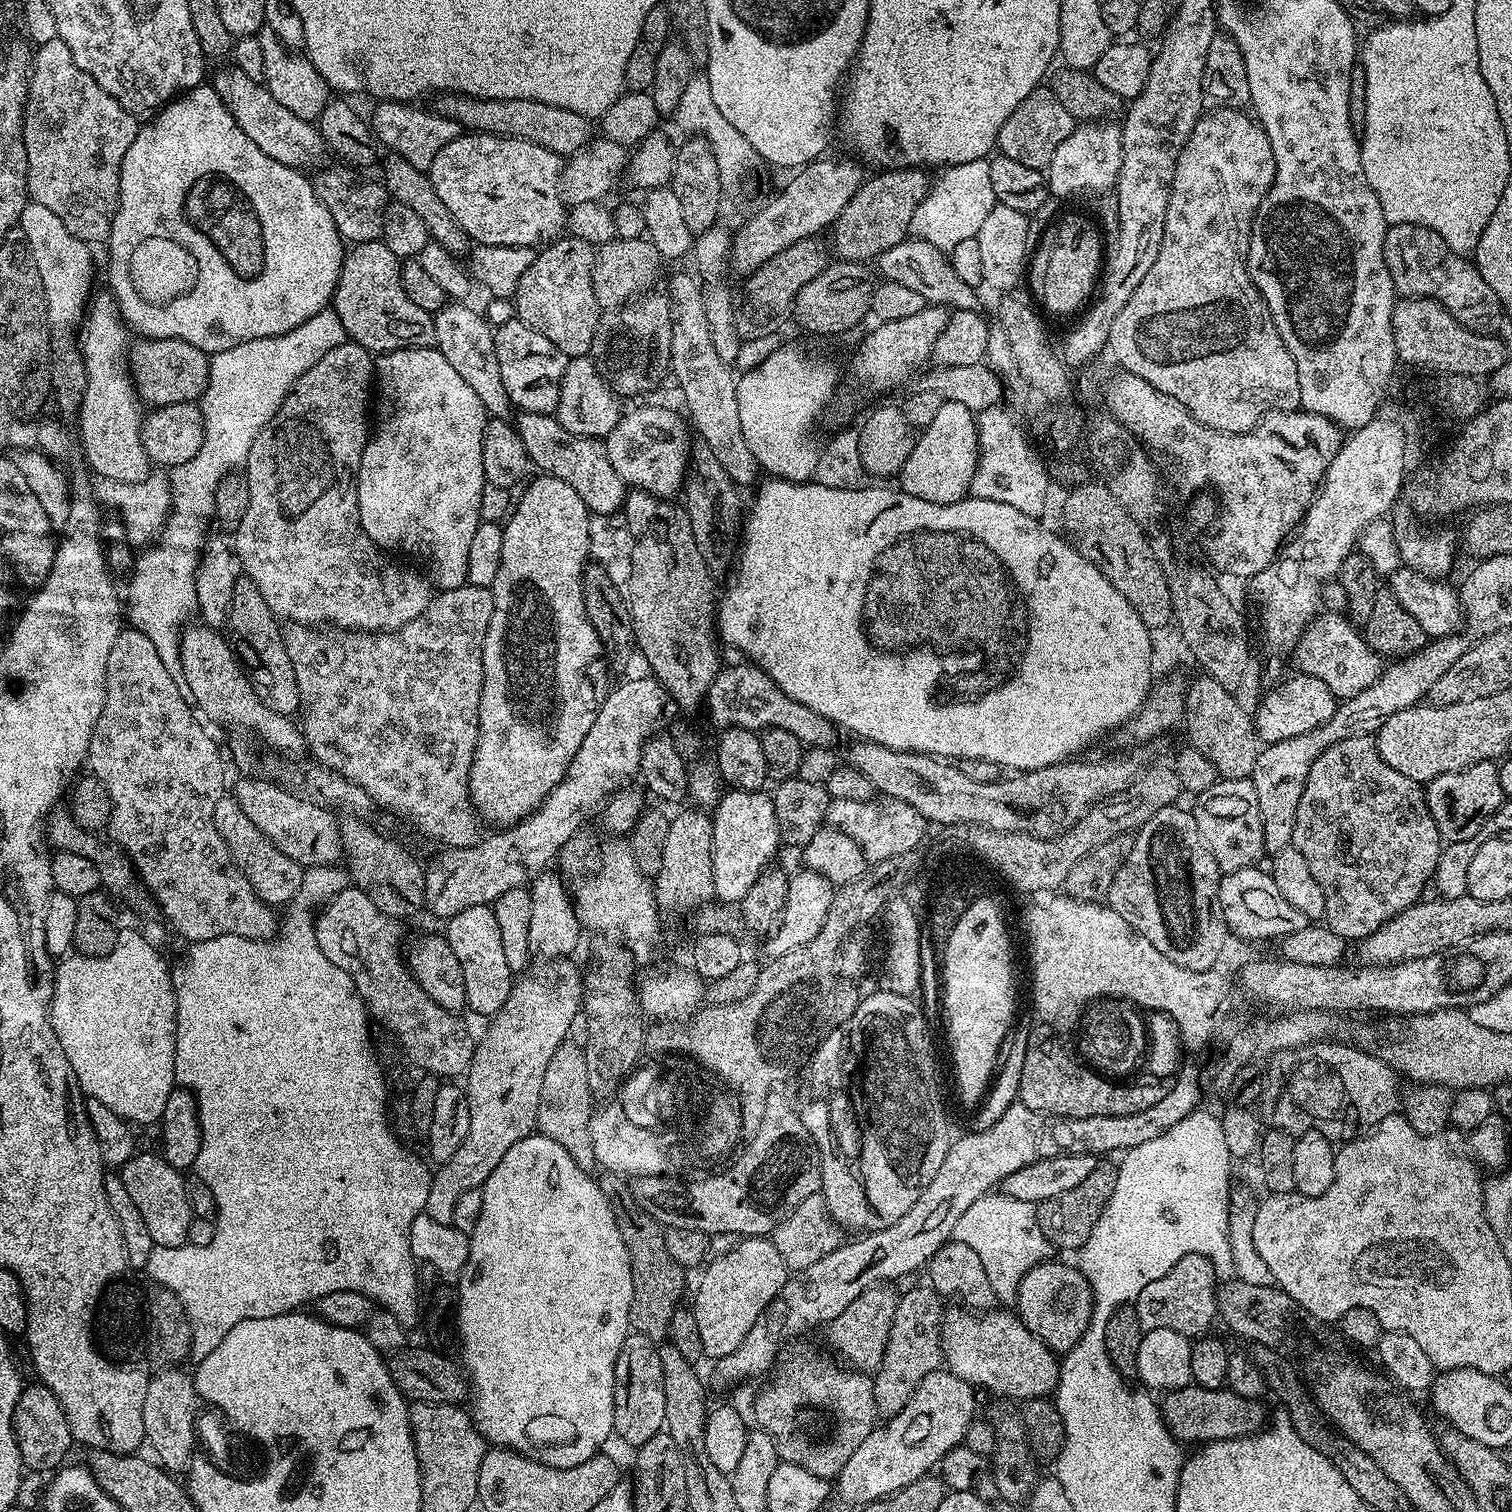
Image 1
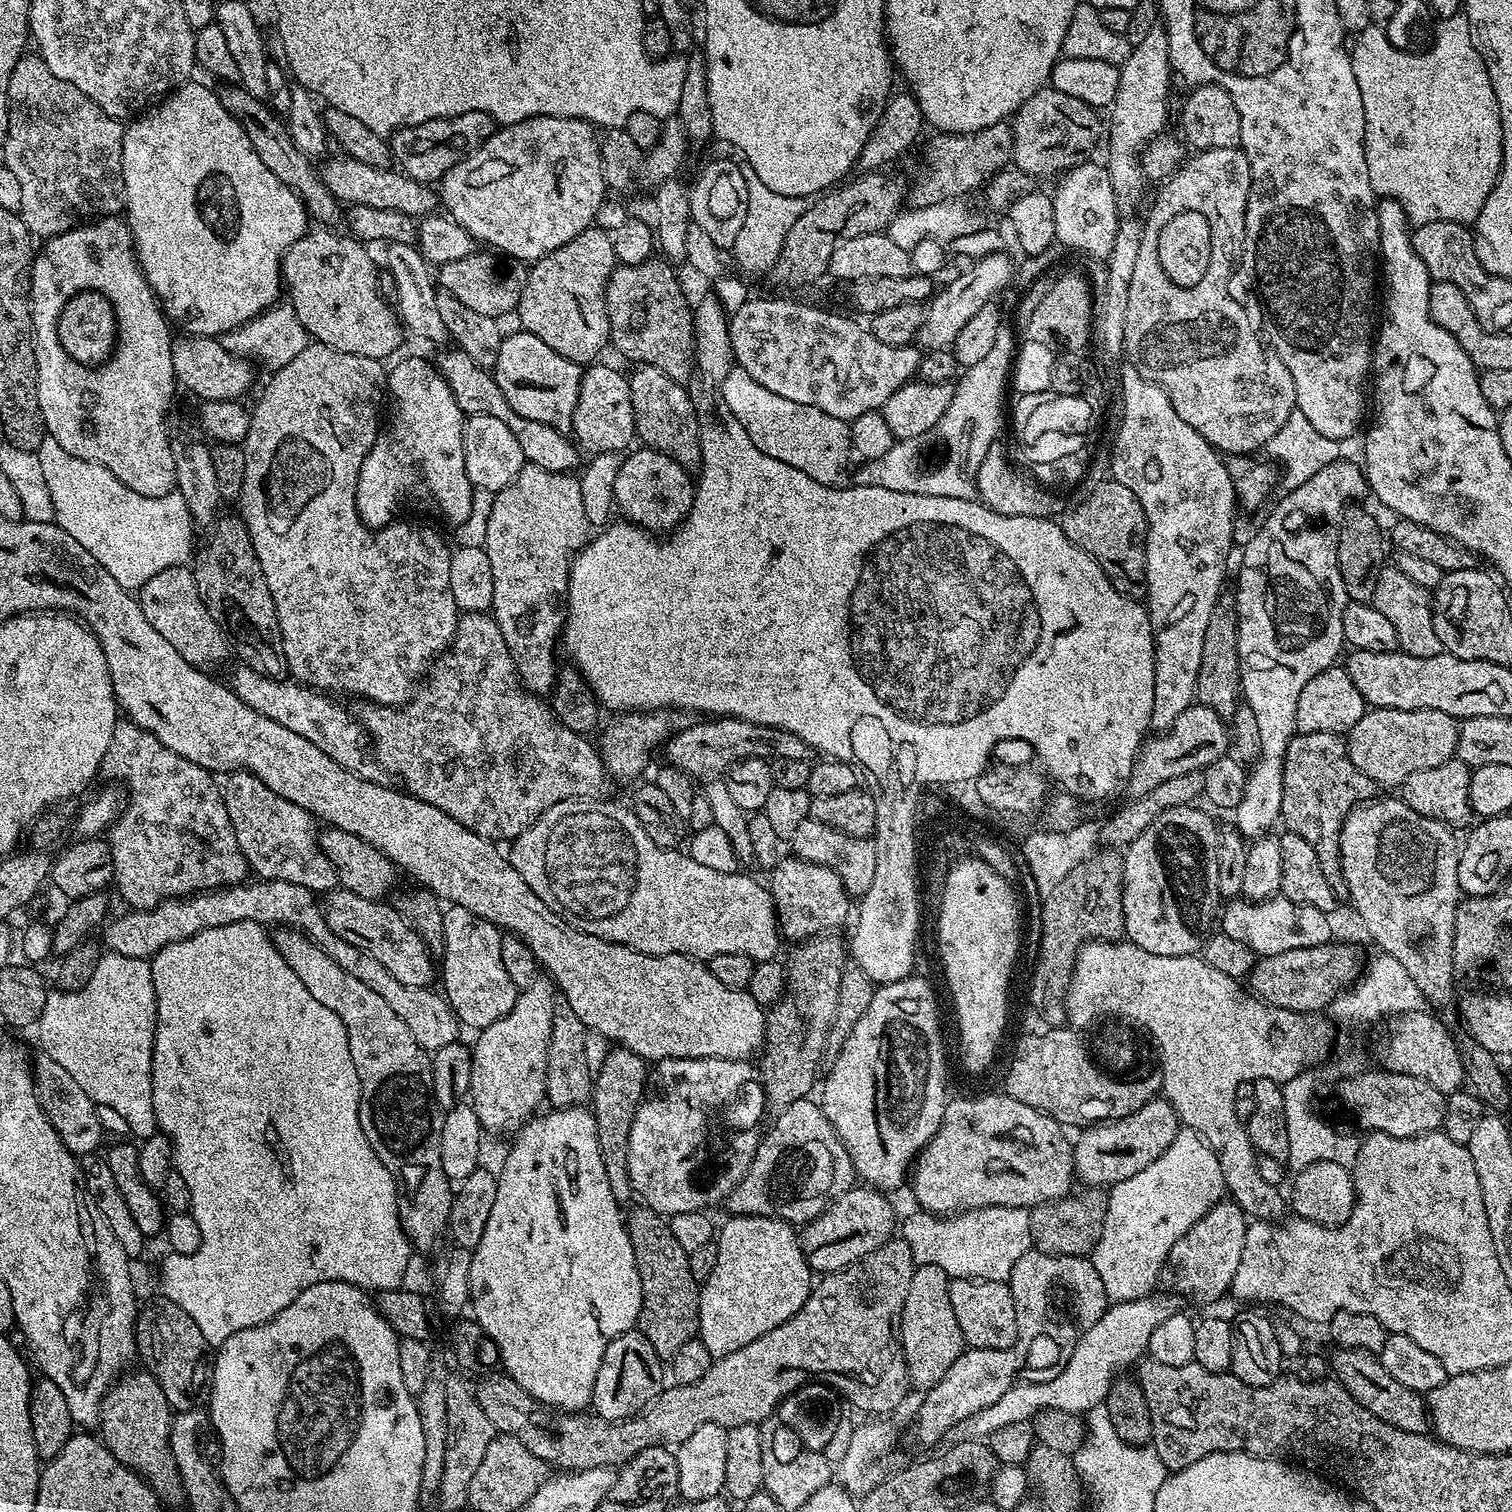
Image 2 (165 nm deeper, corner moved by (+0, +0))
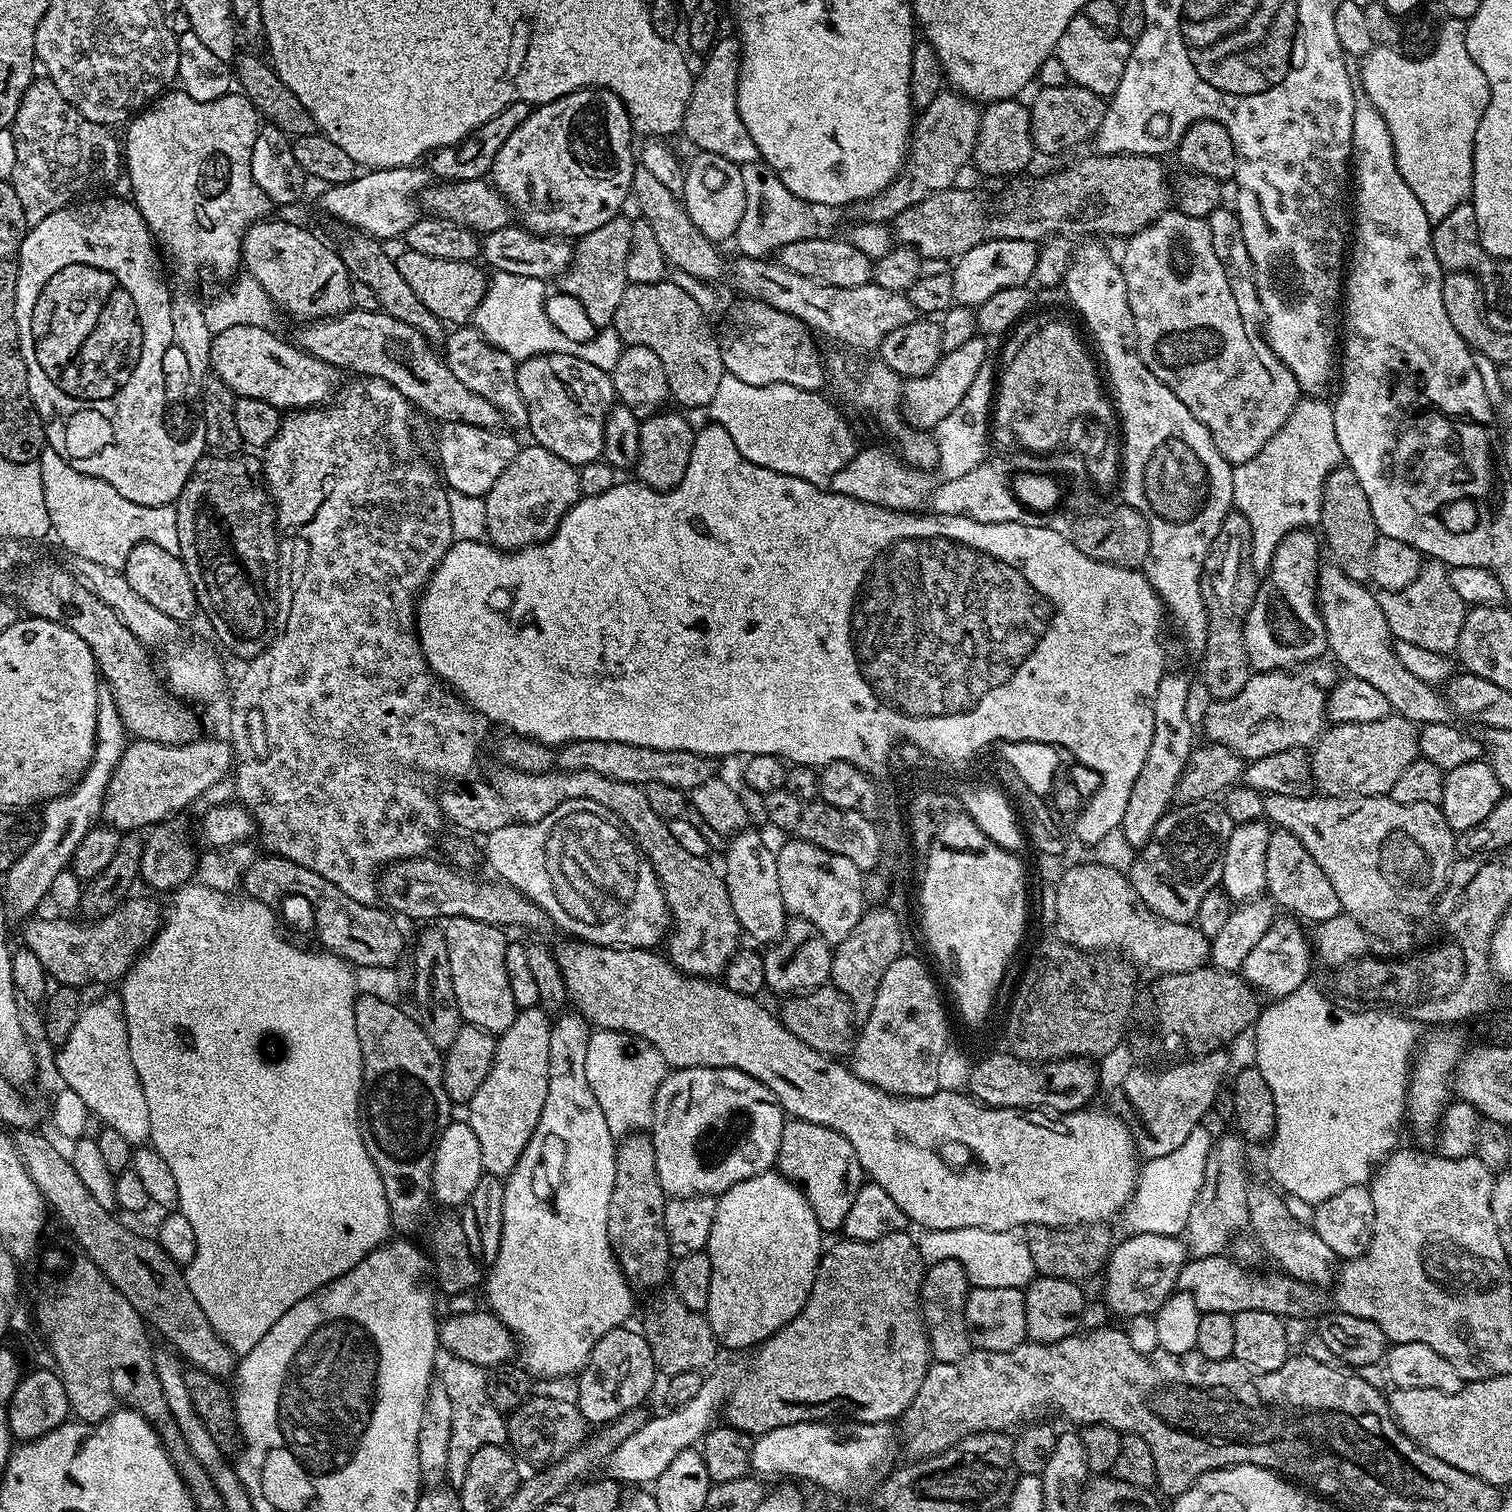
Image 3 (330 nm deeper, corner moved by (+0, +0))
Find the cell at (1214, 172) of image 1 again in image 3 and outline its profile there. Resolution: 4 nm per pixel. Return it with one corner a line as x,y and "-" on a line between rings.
1177,210
1163,212
1153,224
1146,226
1140,232
1135,232
1133,236
1127,237
1125,244
1128,245
1124,248
1124,260
1122,256
1122,271
1126,282
1126,294
1130,298
1130,310
1134,314
1134,326
1138,334
1138,350
1142,362
1146,362
1146,366
1154,374
1154,378
1161,380
1186,406
1186,410
1190,410
1190,414
1194,414
1194,418
1198,418
1198,422
1202,422
1202,426
1206,426
1206,430
1210,430
1210,438
1214,438
1214,446
1218,446
1222,458
1226,458
1229,464
1235,466
1254,458
1254,454
1258,454
1258,450
1262,450
1262,446
1266,446
1266,442
1270,442
1270,438
1274,438
1274,434
1278,434
1278,430
1282,430
1286,418
1290,418
1294,406
1302,399
1302,393
1294,374
1281,360
1260,362
1254,356
1250,342
1246,342
1246,338
1250,334
1242,334
1240,318
1238,318
1236,306
1230,298
1232,288
1228,282
1230,278
1228,278
1224,258
1218,256
1218,260
1216,260
1216,256
1212,252
1212,248
1214,248
1212,240
1214,240
1214,234
1210,234
1210,222
1207,219
1192,219

